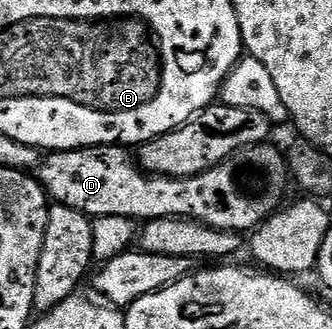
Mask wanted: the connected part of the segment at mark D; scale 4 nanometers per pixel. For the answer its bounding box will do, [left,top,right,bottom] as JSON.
[37,145,289,232]

